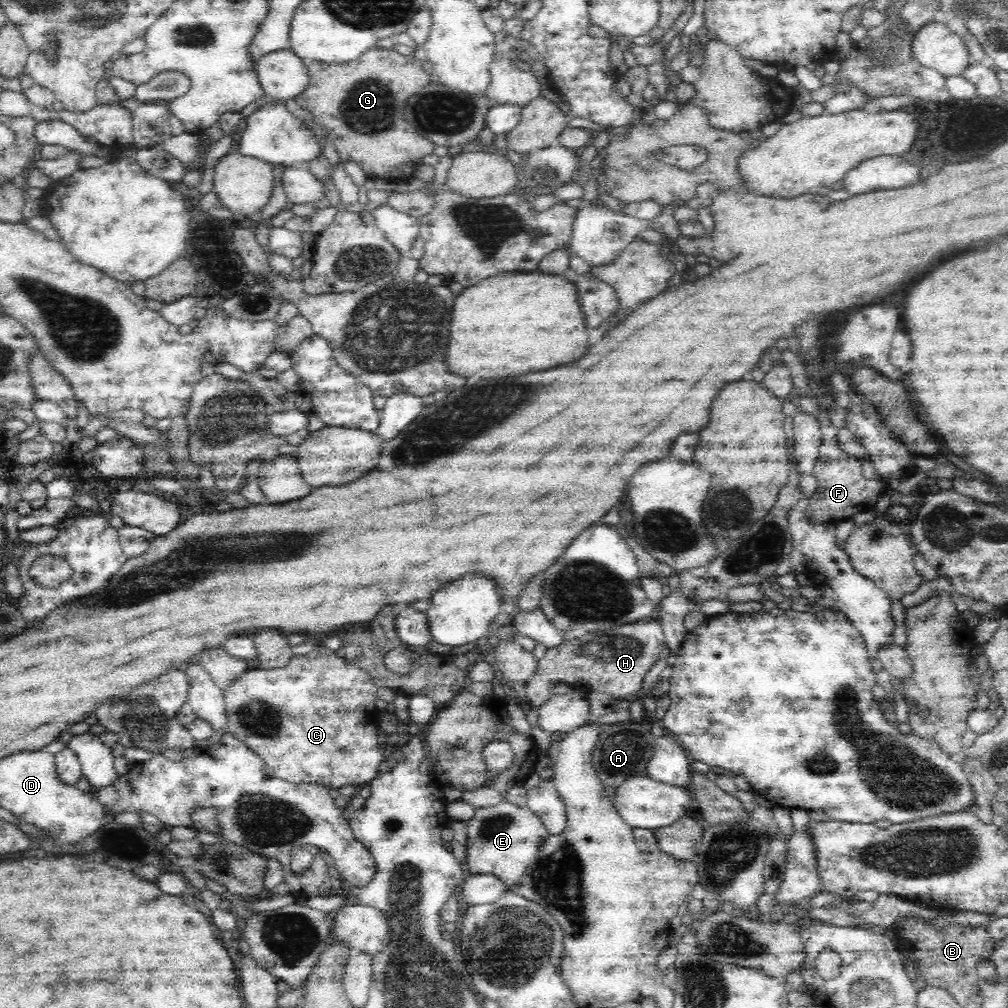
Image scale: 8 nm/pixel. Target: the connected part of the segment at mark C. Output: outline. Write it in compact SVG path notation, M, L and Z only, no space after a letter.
M315 646L307 655L295 656L290 659L286 666L278 668L268 668L257 666L254 662L240 675L237 676L222 691L225 704L226 732L234 736L236 740L242 741L250 752L257 754L266 768L266 773L281 780L292 782L293 784L314 784L323 788L340 789L344 786L359 788L370 783L370 780L377 778L385 768L383 763L384 748L378 744L378 729L380 712L376 708L377 686L372 679L357 664L348 664L340 658L335 651L326 649L324 646Z

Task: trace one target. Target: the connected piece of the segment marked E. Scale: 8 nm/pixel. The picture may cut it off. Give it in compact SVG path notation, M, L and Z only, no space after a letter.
M503 800L494 808L476 809L476 813L465 827L465 862L471 874L496 875L509 888L523 875L528 863L536 858L541 844L549 838L538 816L530 812L527 806L522 808L508 800Z

